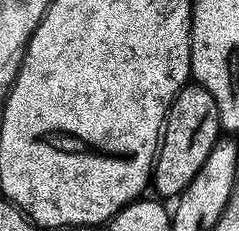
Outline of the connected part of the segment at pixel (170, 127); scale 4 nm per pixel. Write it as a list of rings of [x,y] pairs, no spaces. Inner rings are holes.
[[[197,83],[184,87],[175,99],[171,113],[165,123],[165,132],[161,138],[160,153],[157,156],[156,170],[153,172],[153,186],[162,195],[161,198],[179,198],[191,185],[206,160],[213,152],[214,145],[222,135],[220,110],[209,91]]]

